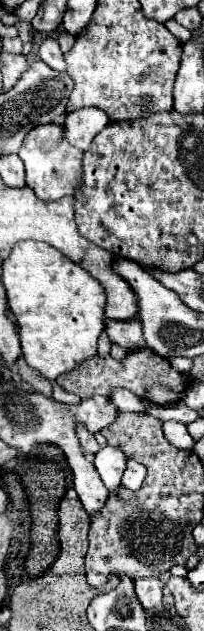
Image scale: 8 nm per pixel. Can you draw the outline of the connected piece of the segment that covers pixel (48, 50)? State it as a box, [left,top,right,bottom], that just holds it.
[40,39,66,71]

